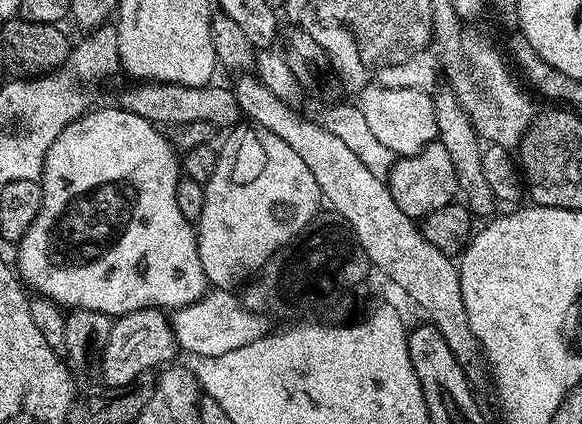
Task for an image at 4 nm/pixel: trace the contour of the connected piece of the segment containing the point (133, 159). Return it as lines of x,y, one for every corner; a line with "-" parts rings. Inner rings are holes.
117,104
106,106
103,110
91,108
77,118
69,122
56,136
52,148
48,148
48,156
44,160
42,169
42,203
36,220
24,232
24,236
16,243
18,250
18,262
16,261
16,273
23,283
35,295
50,298
57,306
73,308
75,310
95,310
101,314
121,316
131,314
137,310
149,310
151,308
177,308
191,306
202,295
207,293
208,283
204,276
204,268
200,264
200,252
198,251
198,235
195,227
180,212
176,204
176,184
180,177
180,158
169,137
155,123
144,120
144,116
136,116
132,112
122,109

